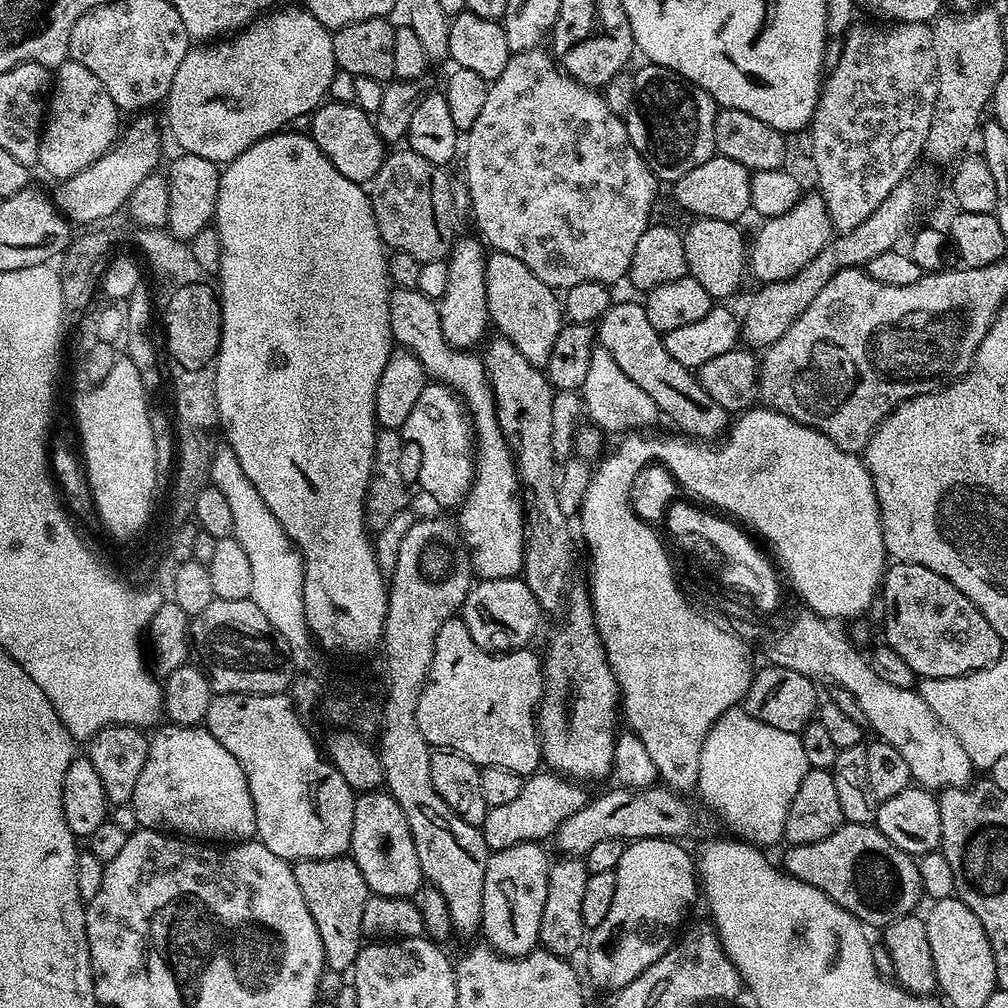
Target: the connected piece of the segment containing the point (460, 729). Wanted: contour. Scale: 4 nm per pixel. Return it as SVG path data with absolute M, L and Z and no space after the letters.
M453 618L445 622L434 638L434 658L430 662L428 681L424 683L422 698L418 702L418 730L433 749L462 754L480 768L502 766L514 770L525 778L541 767L538 751L538 709L544 697L542 660L532 650L517 650L503 654L487 652L470 638L463 619Z

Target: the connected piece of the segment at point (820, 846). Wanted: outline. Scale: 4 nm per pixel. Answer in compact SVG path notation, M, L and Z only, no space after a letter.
M841 823L829 836L813 844L794 844L787 849L782 868L787 875L806 882L825 892L838 906L842 906L851 916L865 925L885 924L891 926L916 908L922 897L920 865L910 854L898 850L886 834L882 834L875 824Z

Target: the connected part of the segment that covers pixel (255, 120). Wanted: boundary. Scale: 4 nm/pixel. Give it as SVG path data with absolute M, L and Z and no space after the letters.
M303 7L288 8L285 12L278 11L272 10L267 14L261 15L243 30L237 31L227 38L220 38L215 42L201 43L199 46L189 47L186 58L182 58L182 66L178 66L178 70L174 74L174 82L170 86L166 101L166 107L168 107L168 128L172 131L172 136L176 139L177 149L180 152L198 154L198 158L206 158L210 162L221 166L226 165L234 158L238 158L238 154L242 154L250 146L254 146L254 142L258 142L274 132L287 129L291 125L292 120L298 118L298 114L311 114L321 104L325 103L326 97L329 95L328 87L338 70L336 59L334 58L332 32L326 26L322 26L322 22L318 22L318 18L311 16Z

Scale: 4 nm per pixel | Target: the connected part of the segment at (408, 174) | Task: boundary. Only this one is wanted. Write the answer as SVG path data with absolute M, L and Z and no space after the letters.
M407 146L389 151L385 155L378 174L370 181L370 195L378 234L385 246L392 252L410 254L421 264L443 260L451 252L454 243L454 235L452 236L452 212L454 213L452 189L454 184L453 181L448 181L448 176L444 172L447 171L441 165L422 158L422 154L412 151Z

